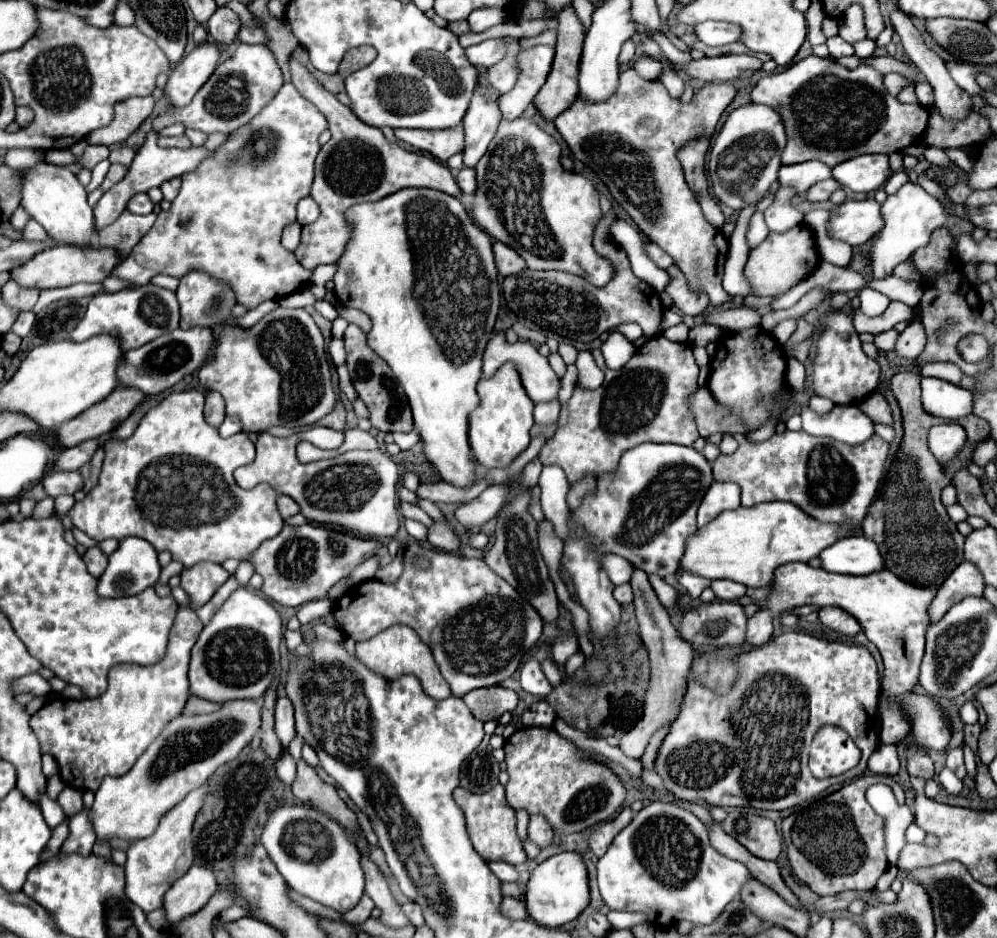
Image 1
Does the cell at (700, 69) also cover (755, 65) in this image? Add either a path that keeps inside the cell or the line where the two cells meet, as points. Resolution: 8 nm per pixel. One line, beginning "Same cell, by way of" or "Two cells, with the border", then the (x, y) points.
Same cell, by way of (729, 65)

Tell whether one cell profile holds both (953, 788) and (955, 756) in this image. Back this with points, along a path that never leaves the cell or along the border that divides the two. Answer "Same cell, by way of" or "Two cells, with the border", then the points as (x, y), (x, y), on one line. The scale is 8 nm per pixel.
Two cells, with the border (946, 766), (949, 769), (951, 769), (951, 771), (954, 771), (957, 774), (957, 777), (959, 777), (959, 779), (962, 780)

